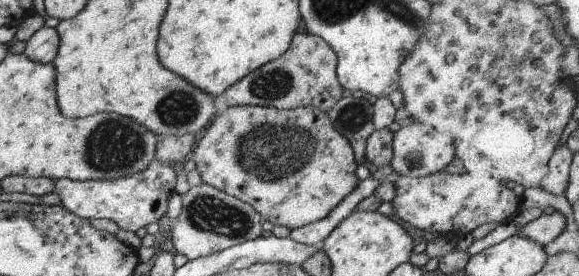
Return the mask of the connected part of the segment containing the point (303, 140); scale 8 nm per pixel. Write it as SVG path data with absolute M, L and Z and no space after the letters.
M230 106L222 115L216 113L204 127L204 135L189 157L195 163L202 184L247 203L261 219L289 230L324 219L359 182L354 174L357 163L352 146L332 127L327 113L312 106L291 110L268 106Z

